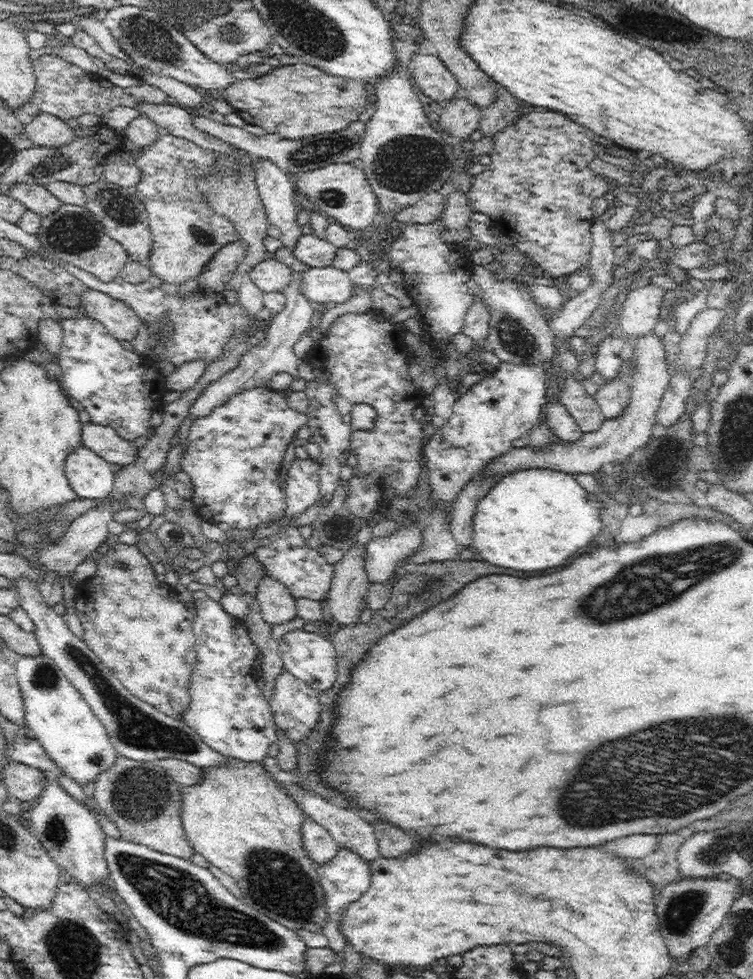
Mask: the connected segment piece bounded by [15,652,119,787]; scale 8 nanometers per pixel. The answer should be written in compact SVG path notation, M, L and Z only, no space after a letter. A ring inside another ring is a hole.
M42 652L33 657L20 655L15 673L24 701L25 732L40 742L64 776L74 779L82 787L95 782L101 772L114 765L119 755L82 693Z

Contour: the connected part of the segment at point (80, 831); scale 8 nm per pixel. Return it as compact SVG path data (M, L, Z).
M49 773L46 775L48 782L46 782L44 792L32 805L29 805L32 832L39 838L52 861L65 868L65 881L69 875L77 882L93 886L96 890L100 882L104 884L109 872L105 860L104 838L106 834L92 810L83 802L80 803L67 794L56 782L54 775Z

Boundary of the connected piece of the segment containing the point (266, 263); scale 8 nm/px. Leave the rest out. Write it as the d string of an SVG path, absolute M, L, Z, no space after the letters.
M276 259L264 260L251 271L251 280L264 294L266 292L284 292L294 280L294 272Z

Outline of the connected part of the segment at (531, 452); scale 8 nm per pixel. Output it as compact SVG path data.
M654 332L645 334L634 340L632 359L636 366L630 381L631 397L624 412L616 418L605 419L602 426L594 432L585 432L577 441L556 441L547 447L530 447L526 443L513 446L502 456L489 462L482 470L485 476L502 476L514 471L528 468L550 468L568 474L595 474L603 464L608 462L624 462L652 437L652 426L657 423L656 415L666 388L668 388L671 373L668 372L664 343Z

